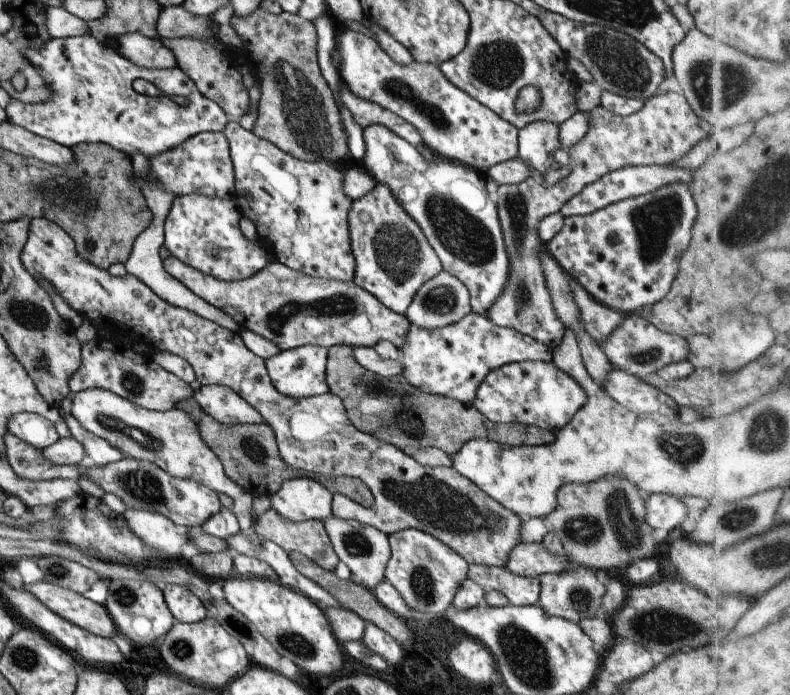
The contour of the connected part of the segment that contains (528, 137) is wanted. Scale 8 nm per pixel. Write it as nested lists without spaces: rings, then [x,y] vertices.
[[[534,122],[519,129],[519,151],[521,161],[542,174],[551,164],[552,154],[562,148],[559,141],[559,125],[549,122]]]

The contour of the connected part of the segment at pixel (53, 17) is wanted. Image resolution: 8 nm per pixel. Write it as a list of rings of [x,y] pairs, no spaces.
[[[62,7],[45,8],[45,23],[51,38],[83,37],[91,34],[87,21]]]

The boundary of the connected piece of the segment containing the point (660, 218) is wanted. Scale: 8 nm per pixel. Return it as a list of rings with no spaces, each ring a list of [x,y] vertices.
[[[663,186],[647,196],[624,199],[592,214],[565,217],[560,232],[546,242],[546,251],[595,301],[621,314],[649,308],[664,298],[672,288],[680,257],[691,243],[691,228],[696,220],[697,206],[687,186]]]

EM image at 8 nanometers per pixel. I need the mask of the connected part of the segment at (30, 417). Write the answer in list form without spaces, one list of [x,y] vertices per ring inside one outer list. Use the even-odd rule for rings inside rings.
[[[32,413],[12,415],[8,423],[10,433],[37,449],[45,449],[60,438],[54,426],[51,419]]]

